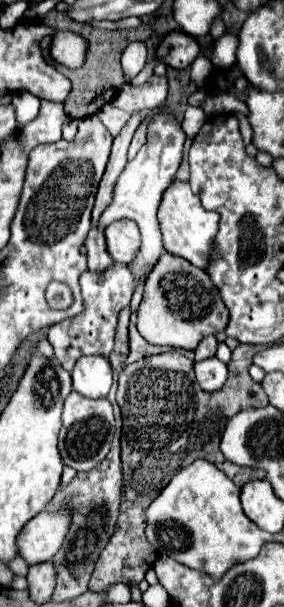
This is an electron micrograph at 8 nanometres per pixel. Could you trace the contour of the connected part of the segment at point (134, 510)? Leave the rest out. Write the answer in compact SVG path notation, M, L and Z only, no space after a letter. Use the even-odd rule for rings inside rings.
M240 344L232 352L230 360L230 376L222 390L218 392L202 392L196 384L192 360L178 352L166 352L158 356L146 356L138 362L128 364L118 380L118 404L122 408L122 470L124 480L134 480L124 486L124 502L120 506L120 516L116 530L100 554L96 568L90 578L90 590L104 590L114 582L140 582L146 570L156 562L156 550L144 536L146 520L144 512L148 504L164 490L164 484L172 480L172 476L190 464L196 458L204 458L220 468L234 484L242 486L248 480L264 478L264 470L236 466L228 462L220 452L220 436L224 424L230 416L248 408L264 408L268 406L268 396L262 386L254 382L248 374L252 366L252 356L258 346Z

